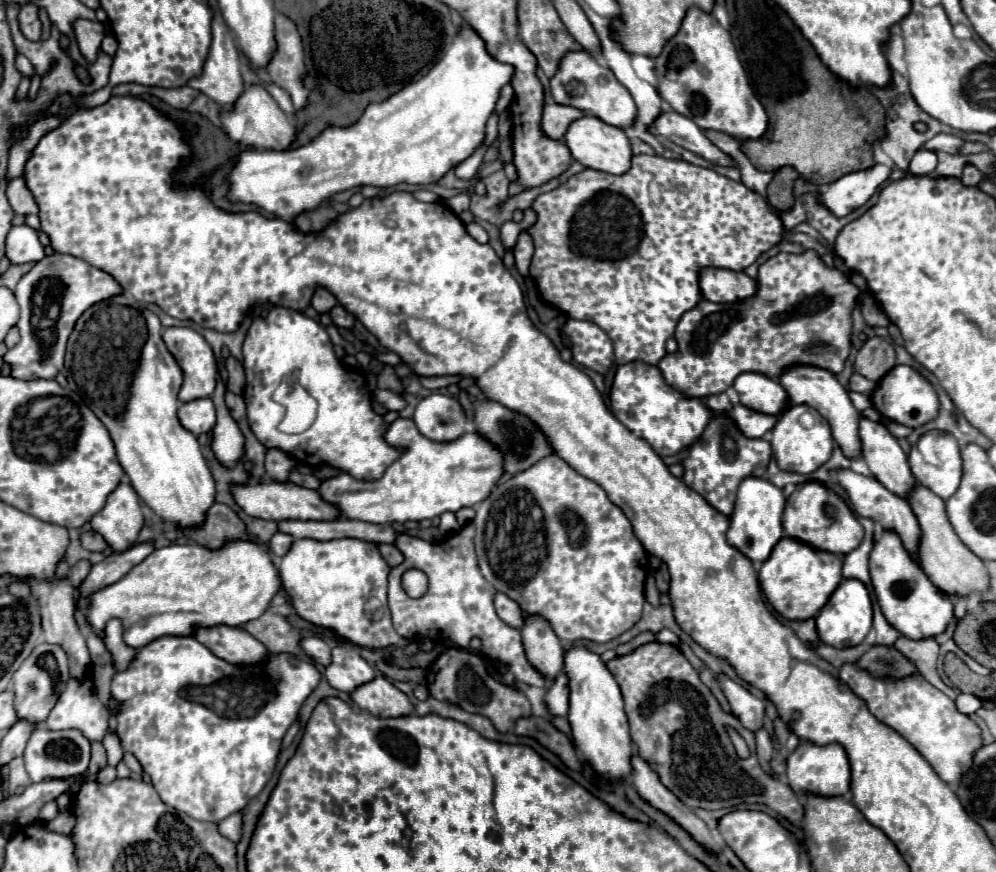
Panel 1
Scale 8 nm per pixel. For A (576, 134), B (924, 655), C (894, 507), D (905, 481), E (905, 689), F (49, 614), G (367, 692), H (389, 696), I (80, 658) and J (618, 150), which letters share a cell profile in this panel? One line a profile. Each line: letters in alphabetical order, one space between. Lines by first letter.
A J
B
C
D
E
F I
G H

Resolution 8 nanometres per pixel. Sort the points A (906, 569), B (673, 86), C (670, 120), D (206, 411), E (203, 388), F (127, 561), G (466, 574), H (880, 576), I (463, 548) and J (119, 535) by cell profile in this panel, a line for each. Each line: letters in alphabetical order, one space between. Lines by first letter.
A H
B
C
D
E
F
G I
J

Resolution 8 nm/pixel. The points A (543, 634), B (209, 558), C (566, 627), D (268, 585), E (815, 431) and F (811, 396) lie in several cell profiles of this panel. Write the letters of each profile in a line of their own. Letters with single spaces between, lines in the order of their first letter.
A
B D
C
E
F

